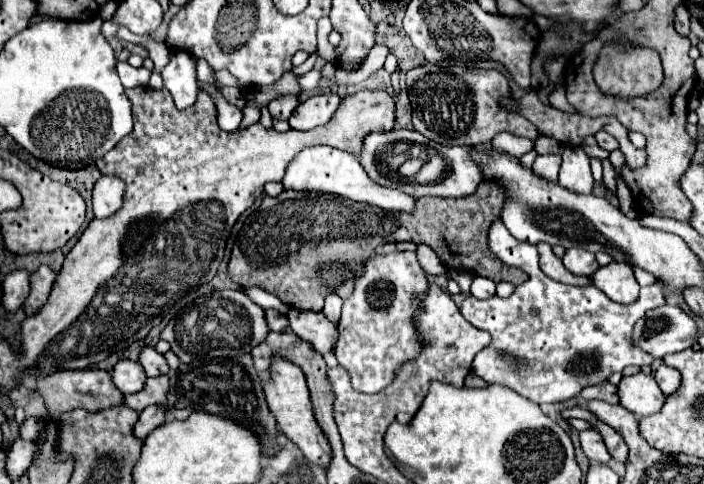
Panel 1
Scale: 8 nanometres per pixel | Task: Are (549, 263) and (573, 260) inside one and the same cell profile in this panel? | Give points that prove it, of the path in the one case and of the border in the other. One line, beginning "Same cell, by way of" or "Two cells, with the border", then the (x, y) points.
Two cells, with the border (562, 259), (564, 267), (566, 267), (568, 271), (574, 273), (574, 275), (589, 277)

